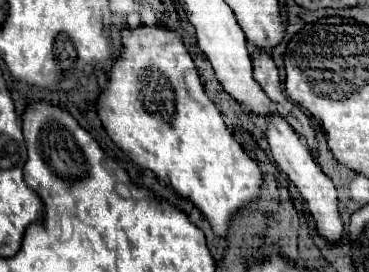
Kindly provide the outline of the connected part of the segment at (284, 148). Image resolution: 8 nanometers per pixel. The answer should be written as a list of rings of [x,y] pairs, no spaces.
[[[278,113],[268,117],[266,139],[270,143],[274,161],[290,177],[290,181],[296,185],[296,189],[304,197],[306,209],[308,209],[308,213],[312,215],[312,219],[316,223],[318,235],[322,235],[322,239],[326,239],[328,243],[338,243],[344,235],[344,223],[342,223],[340,213],[338,213],[338,197],[336,197],[336,189],[334,189],[332,179],[324,175],[324,171],[320,169],[318,163],[314,163],[314,157],[308,151],[308,147],[302,143],[302,139],[292,131],[292,127]]]

